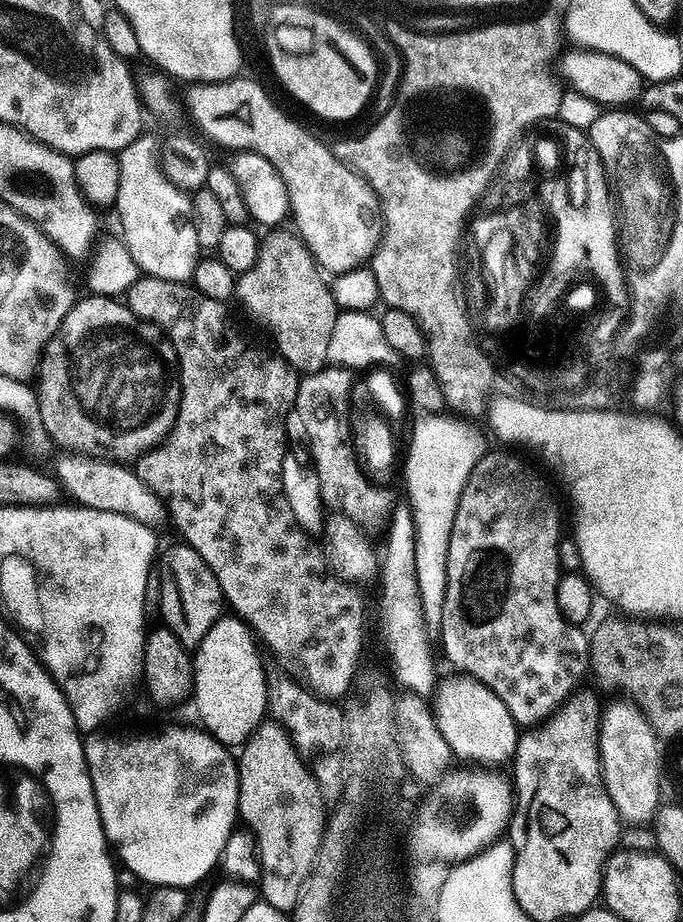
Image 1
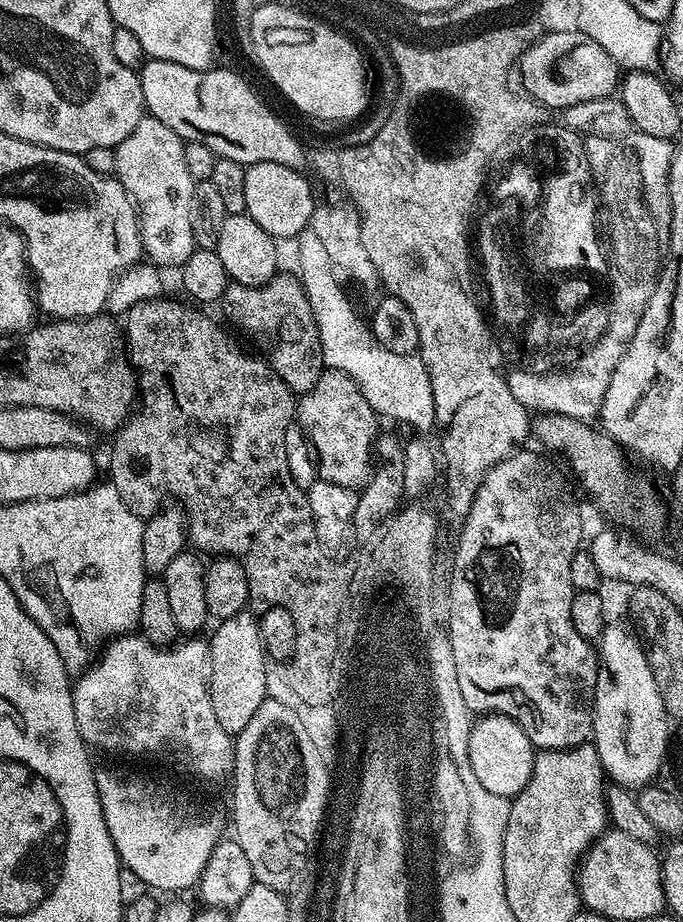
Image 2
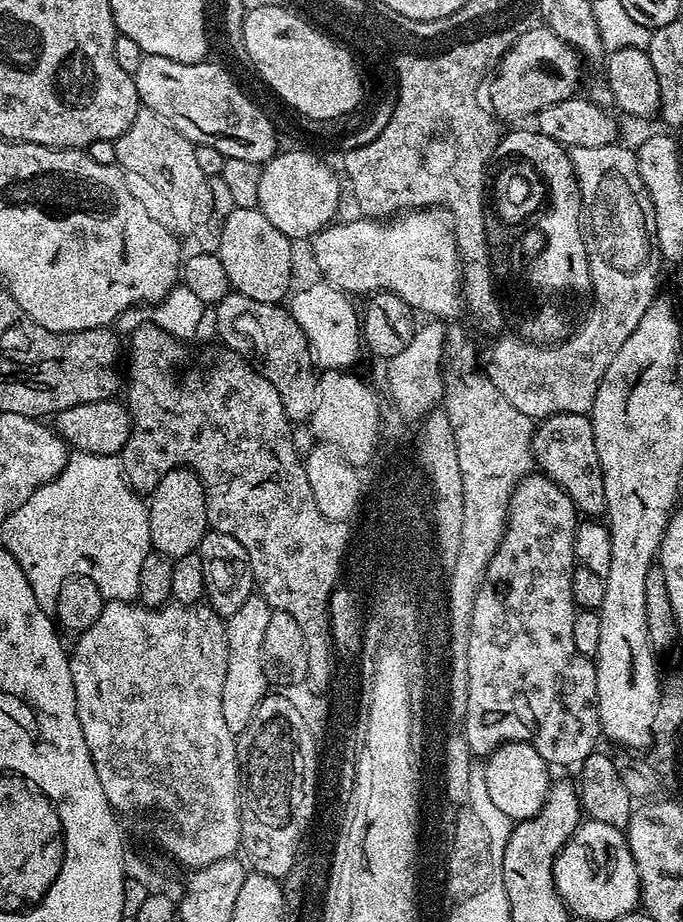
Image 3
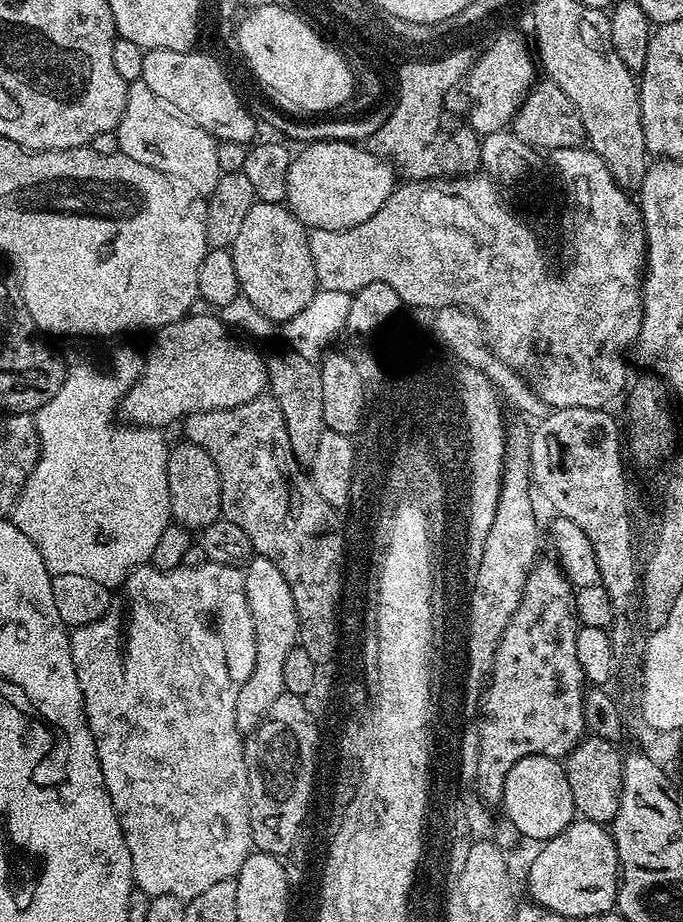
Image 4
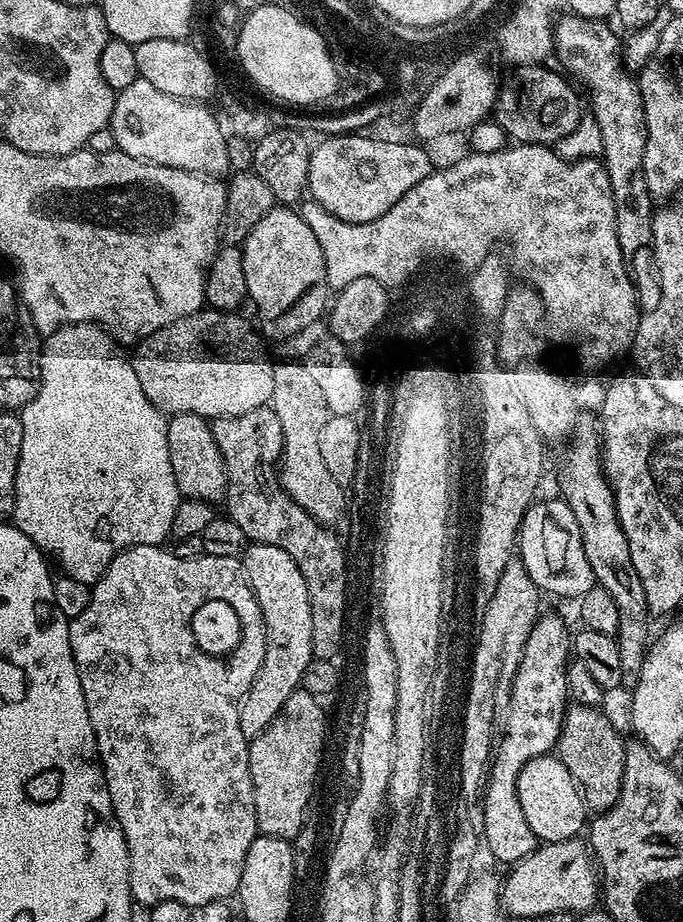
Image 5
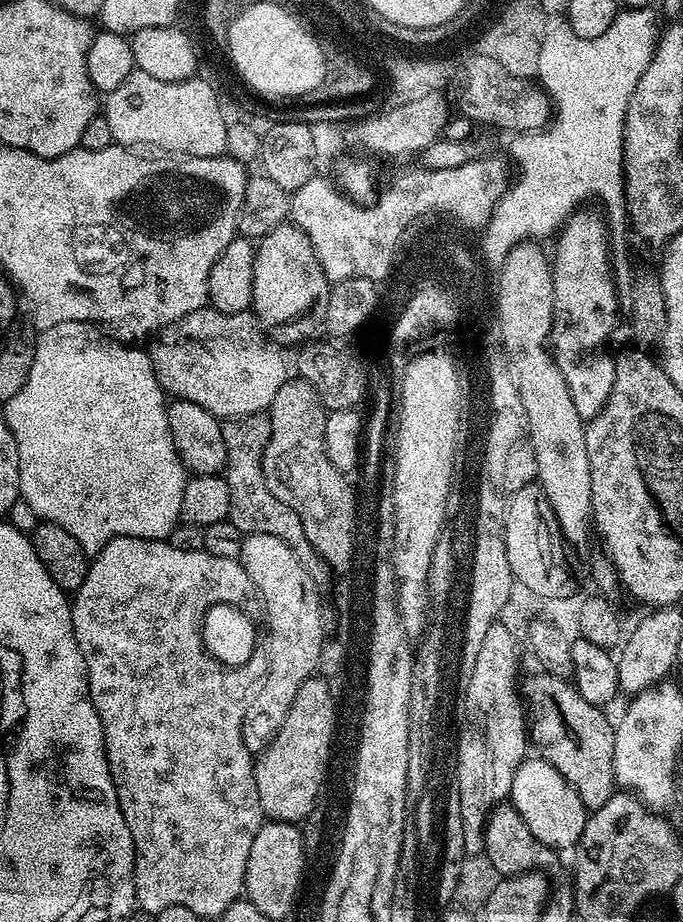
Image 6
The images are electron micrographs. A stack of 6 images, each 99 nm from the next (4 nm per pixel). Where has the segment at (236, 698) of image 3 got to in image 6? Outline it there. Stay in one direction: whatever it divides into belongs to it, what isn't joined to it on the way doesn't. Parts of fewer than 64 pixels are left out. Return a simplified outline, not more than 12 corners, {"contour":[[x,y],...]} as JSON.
{"contour":[[282,538],[238,559],[268,615],[269,668],[242,722],[268,749],[326,643],[316,581]]}

